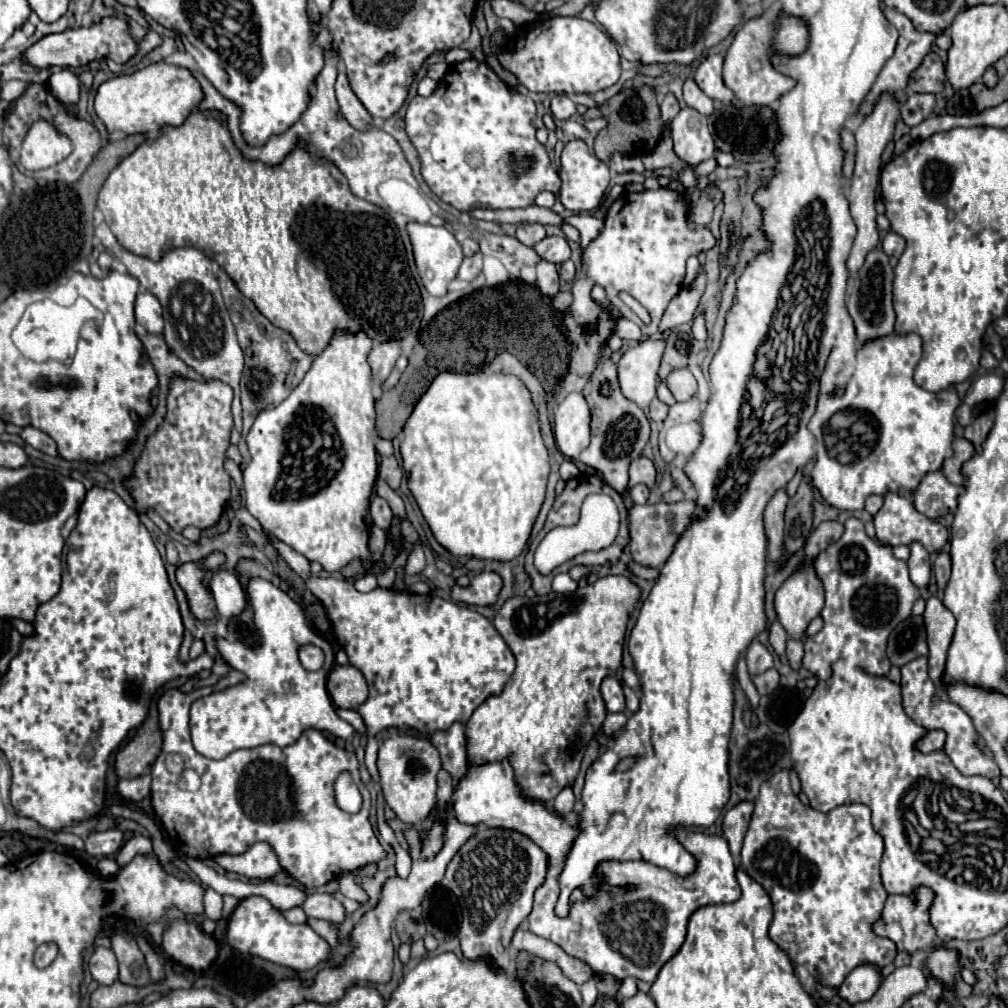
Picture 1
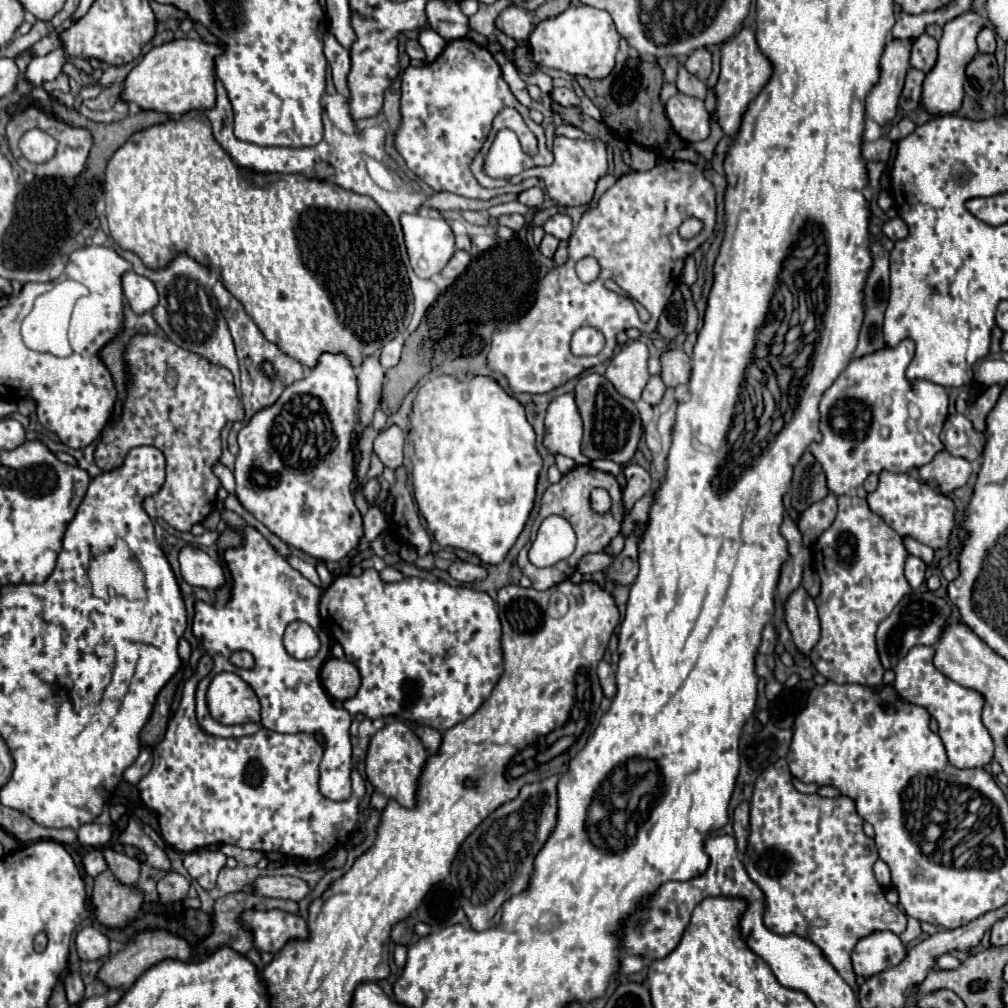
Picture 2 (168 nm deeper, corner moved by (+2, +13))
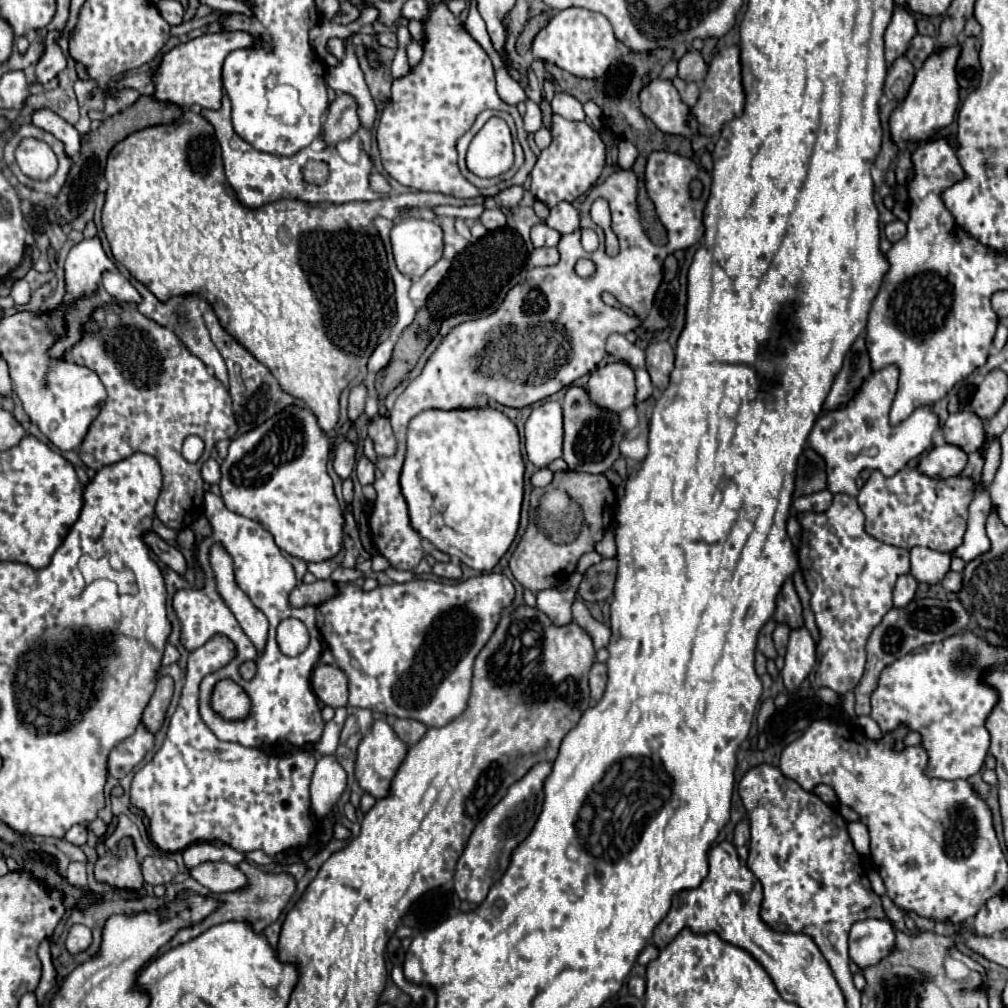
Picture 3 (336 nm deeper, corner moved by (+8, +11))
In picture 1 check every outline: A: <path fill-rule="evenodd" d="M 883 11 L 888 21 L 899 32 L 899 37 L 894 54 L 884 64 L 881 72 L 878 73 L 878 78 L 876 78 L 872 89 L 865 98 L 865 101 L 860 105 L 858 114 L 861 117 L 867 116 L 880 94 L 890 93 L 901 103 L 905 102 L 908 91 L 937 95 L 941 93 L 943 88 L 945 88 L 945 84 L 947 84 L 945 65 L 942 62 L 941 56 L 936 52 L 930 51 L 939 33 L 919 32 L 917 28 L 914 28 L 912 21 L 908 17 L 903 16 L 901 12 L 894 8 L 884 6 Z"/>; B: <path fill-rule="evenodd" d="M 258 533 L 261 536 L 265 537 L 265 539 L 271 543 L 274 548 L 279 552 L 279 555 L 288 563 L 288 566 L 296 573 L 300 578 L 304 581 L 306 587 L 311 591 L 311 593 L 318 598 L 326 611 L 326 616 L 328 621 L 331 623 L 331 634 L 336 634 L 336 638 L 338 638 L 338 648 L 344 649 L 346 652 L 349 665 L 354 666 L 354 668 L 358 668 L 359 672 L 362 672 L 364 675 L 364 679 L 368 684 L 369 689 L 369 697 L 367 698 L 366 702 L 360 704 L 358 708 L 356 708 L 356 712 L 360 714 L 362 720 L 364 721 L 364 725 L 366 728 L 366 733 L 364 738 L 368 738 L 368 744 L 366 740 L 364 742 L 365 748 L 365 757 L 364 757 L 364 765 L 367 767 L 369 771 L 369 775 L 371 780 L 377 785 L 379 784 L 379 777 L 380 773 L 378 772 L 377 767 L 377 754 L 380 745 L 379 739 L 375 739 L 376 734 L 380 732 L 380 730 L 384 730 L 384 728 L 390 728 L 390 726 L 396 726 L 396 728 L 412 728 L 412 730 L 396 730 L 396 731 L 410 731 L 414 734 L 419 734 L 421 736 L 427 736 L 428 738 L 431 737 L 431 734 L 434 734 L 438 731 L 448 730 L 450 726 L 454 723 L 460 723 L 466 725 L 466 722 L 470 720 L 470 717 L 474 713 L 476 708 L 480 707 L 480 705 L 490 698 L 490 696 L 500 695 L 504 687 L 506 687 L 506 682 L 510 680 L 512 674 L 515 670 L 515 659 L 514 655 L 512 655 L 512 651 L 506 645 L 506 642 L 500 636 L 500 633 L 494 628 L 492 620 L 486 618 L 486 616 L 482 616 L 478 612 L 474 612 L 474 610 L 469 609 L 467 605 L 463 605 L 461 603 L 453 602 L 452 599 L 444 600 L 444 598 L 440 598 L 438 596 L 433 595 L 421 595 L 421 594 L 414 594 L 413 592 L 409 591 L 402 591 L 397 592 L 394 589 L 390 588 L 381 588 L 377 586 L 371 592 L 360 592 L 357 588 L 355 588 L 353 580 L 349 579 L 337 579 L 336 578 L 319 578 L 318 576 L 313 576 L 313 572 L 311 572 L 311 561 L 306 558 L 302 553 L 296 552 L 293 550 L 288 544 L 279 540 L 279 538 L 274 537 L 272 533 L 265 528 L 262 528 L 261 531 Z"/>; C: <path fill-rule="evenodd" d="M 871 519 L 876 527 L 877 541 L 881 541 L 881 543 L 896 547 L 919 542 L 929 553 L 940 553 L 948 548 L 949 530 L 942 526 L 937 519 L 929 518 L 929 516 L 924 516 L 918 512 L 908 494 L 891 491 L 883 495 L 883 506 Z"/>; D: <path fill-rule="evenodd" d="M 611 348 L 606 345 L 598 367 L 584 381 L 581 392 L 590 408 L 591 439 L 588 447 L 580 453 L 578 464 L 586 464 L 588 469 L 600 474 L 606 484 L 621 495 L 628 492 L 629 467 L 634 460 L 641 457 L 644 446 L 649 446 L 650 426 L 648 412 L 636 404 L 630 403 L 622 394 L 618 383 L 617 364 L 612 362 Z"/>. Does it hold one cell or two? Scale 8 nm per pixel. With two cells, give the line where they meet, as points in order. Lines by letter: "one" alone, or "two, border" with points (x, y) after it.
A: two, border (930, 51), (909, 74), (906, 83), (908, 90)
B: one
C: one
D: one

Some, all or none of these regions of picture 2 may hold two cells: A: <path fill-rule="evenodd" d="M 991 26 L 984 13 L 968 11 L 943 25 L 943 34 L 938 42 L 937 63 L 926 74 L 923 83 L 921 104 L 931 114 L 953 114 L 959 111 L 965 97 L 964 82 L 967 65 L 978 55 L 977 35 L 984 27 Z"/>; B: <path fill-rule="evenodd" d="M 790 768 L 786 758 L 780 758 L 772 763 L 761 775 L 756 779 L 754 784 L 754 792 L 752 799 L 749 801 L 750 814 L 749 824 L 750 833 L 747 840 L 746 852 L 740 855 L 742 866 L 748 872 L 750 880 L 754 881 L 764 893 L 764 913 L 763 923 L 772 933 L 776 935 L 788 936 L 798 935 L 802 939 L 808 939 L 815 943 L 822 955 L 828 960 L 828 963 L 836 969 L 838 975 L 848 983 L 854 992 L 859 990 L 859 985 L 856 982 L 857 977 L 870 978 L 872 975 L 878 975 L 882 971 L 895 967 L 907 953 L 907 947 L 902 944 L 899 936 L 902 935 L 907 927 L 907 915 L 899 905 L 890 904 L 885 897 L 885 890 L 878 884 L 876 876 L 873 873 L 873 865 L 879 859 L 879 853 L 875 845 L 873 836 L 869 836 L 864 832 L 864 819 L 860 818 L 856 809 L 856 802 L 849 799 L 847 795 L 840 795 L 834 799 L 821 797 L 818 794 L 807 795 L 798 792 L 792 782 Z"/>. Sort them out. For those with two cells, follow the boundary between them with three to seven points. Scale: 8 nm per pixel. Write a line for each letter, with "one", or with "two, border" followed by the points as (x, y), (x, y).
A: one
B: two, border (898, 936), (889, 930), (876, 930), (864, 936), (850, 954), (852, 970), (857, 976)

